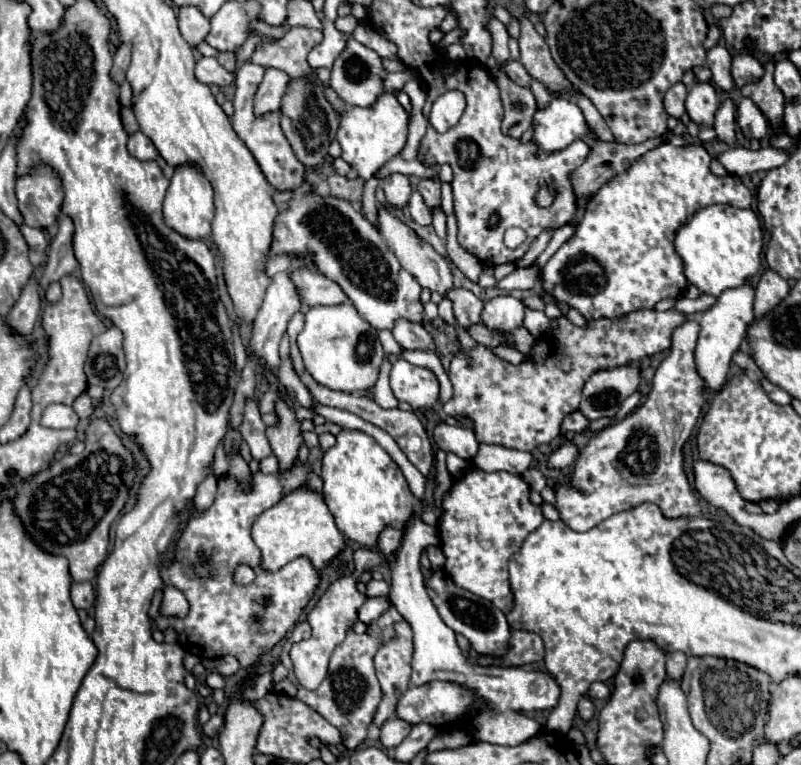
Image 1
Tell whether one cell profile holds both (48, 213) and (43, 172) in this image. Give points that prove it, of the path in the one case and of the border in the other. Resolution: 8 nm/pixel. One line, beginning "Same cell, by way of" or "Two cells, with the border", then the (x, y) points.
Same cell, by way of (36, 200)

